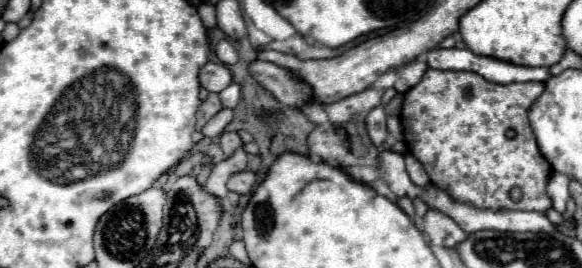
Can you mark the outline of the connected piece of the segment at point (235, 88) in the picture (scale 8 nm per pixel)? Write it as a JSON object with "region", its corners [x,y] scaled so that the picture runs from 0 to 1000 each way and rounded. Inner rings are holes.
{"region":[[[397,310],[390,332],[383,332],[376,347],[380,377],[383,377],[383,399],[393,399],[393,407],[404,407],[407,384],[411,384],[411,317],[407,310]]]}

